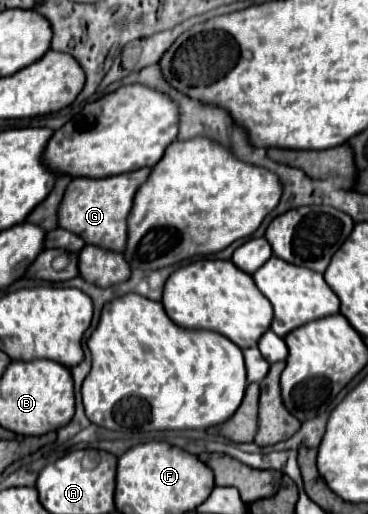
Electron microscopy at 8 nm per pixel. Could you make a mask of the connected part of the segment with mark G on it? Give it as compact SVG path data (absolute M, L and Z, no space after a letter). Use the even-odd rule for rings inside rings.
M144 167L132 173L112 175L104 179L76 177L66 189L66 195L60 205L60 227L80 235L86 243L98 245L110 251L124 251L128 241L128 215L132 211L134 195L146 183L152 169Z

